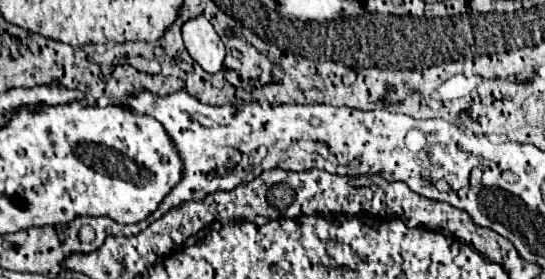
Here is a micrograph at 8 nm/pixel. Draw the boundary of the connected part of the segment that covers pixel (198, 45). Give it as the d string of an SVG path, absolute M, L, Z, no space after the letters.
M197 17L183 25L183 41L189 55L207 73L219 73L223 69L225 45L205 17Z

